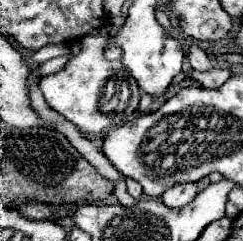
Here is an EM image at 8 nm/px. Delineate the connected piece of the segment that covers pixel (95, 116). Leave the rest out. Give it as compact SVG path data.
M97 29L95 33L83 37L79 41L79 55L71 57L65 69L41 77L41 91L47 105L79 127L81 133L99 133L103 129L123 125L139 107L139 87L135 85L131 71L121 65L121 61L103 59L107 39L107 29Z

